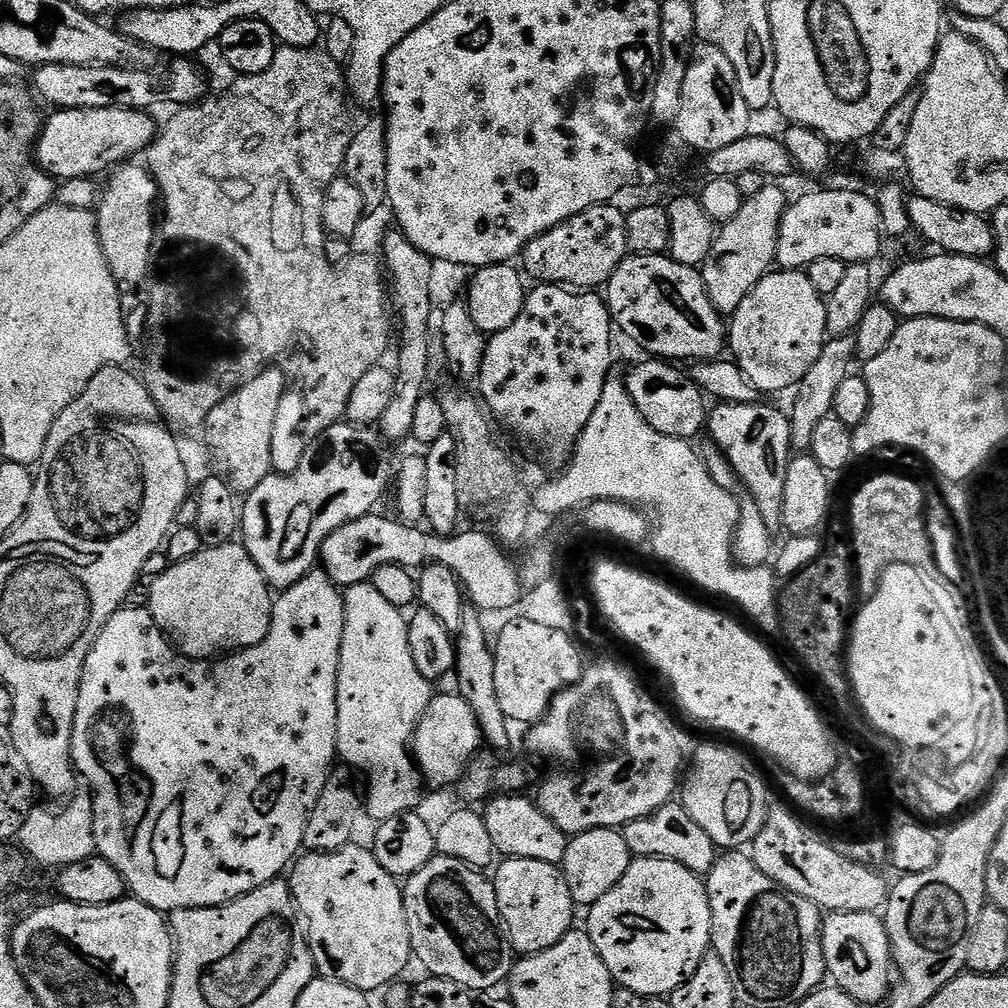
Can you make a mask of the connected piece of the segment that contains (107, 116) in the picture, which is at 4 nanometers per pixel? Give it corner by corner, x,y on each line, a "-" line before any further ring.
62,108
51,115
43,121
34,156
40,167
60,182
107,173
113,166
136,158
139,152
141,155
158,135
158,124
148,117
151,115
134,108

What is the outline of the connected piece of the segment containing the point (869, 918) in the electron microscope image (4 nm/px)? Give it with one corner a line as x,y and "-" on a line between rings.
833,912
825,915
820,941
824,967
835,987
850,994
850,998
862,1006
876,1004
880,999
881,1003
889,995
890,981
894,976
892,947
883,919
876,912

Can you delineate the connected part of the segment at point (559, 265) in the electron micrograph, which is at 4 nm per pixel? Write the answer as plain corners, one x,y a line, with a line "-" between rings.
611,203
596,204
590,210
554,226
534,238
522,253
522,268
540,284
558,284
573,290
600,290
629,255
625,213

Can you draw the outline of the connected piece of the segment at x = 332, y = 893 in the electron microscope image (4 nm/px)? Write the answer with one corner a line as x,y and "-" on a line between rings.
353,842
337,852
308,852
301,855
291,865
292,876
287,877
287,882
299,915
306,925
308,948
312,951
317,973
323,979
337,980
357,988
359,992
373,994
379,988
386,987
391,980
398,979
408,968
408,923
404,893
397,877
390,875
376,861
375,852
367,847
359,848
358,844

